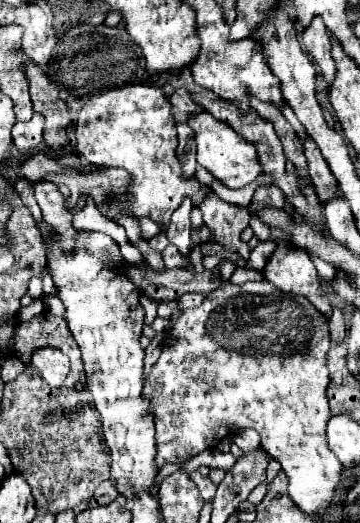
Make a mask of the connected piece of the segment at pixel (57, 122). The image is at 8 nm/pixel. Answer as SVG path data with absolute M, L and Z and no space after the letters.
M25 64L25 76L29 82L29 94L35 112L41 112L47 120L47 130L55 128L67 128L73 120L69 116L69 110L59 96L59 88L33 64Z

